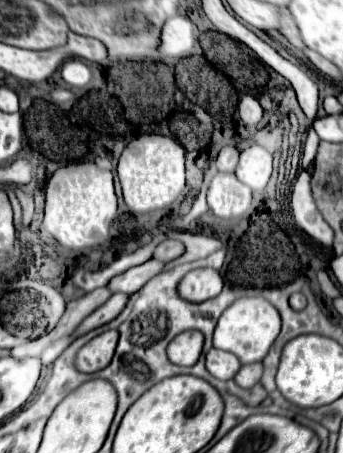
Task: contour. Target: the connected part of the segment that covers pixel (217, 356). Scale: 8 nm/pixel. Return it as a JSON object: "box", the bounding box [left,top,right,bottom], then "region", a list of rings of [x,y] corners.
{"box":[206,348,240,380],"region":[[[212,348],[208,354],[206,354],[206,370],[218,378],[218,380],[232,380],[236,376],[236,372],[240,370],[240,362],[234,354],[228,354],[228,352],[222,352],[222,350],[216,350]]]}

